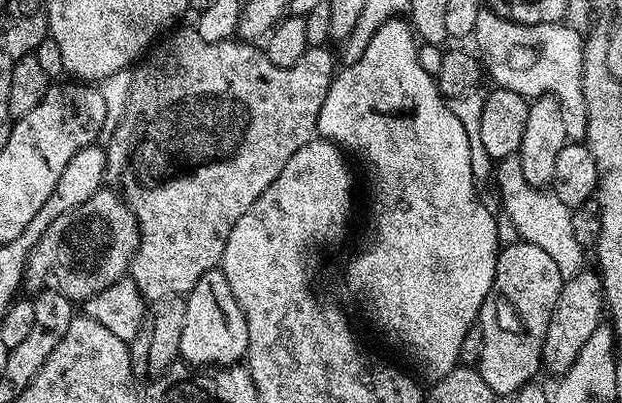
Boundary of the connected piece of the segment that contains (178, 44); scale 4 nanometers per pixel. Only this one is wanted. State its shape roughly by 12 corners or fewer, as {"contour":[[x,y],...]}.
{"contour":[[169,32],[106,141],[148,303],[317,136],[331,48]]}

